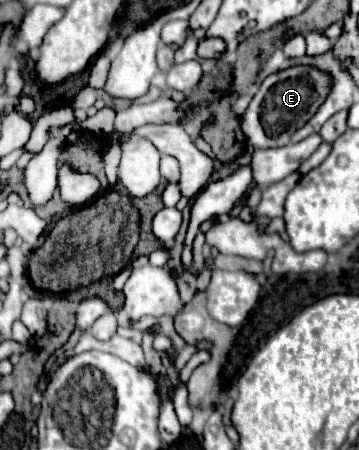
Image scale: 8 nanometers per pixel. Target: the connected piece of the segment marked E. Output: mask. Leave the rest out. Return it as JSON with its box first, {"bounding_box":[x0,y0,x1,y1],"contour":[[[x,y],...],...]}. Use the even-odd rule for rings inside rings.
{"bounding_box":[243,66,329,148],"contour":[[[293,66],[279,74],[269,76],[259,92],[253,96],[247,112],[243,114],[243,132],[253,148],[277,148],[291,140],[291,134],[303,126],[323,104],[327,96],[329,76],[307,66]]]}

